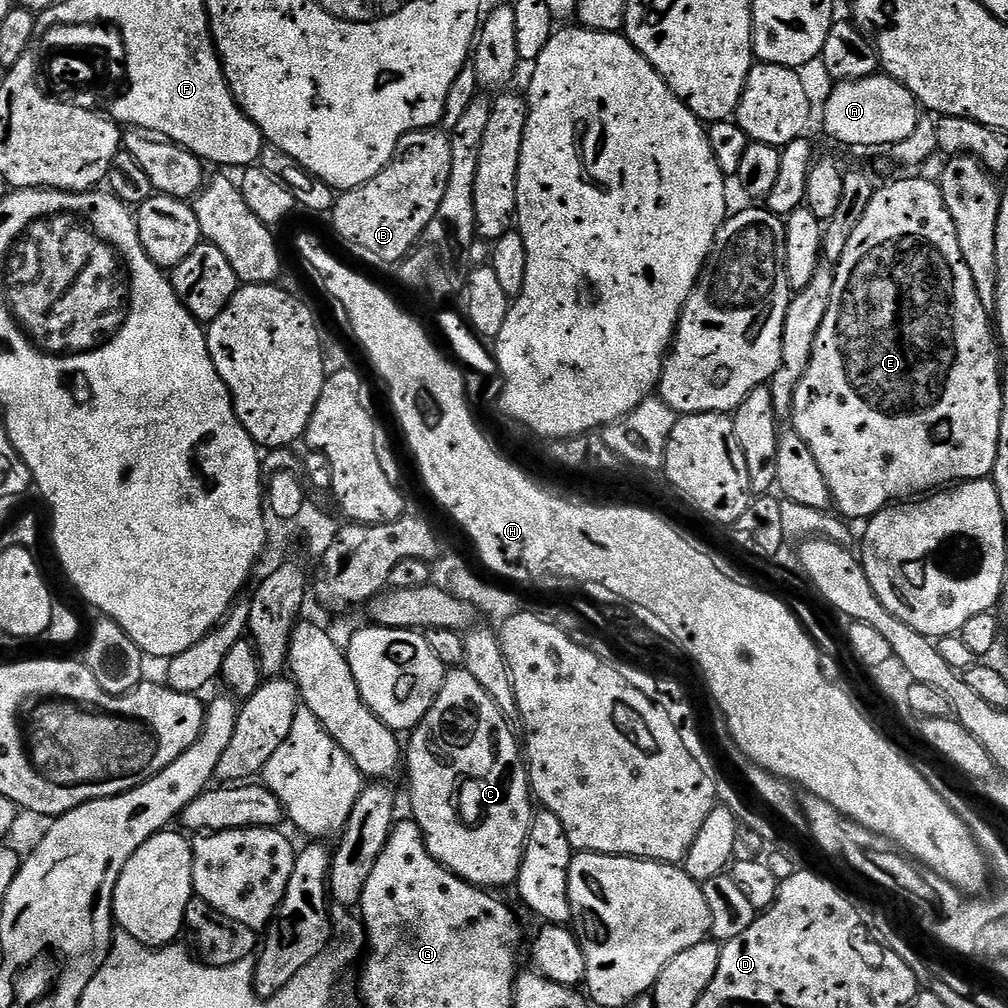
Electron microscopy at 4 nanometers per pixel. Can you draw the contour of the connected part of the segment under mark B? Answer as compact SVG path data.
M439 127L421 128L418 132L406 134L400 139L400 147L394 159L374 178L370 178L370 182L341 191L337 195L336 205L330 213L332 228L337 238L352 251L353 261L361 260L376 268L384 268L387 264L396 266L417 247L431 220L438 214L438 206L445 197L450 179L451 138L447 131L440 131Z

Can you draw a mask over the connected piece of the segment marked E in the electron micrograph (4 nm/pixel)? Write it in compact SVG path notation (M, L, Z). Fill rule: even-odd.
M916 178L896 180L885 188L877 187L870 206L866 206L866 214L862 214L862 222L858 222L834 271L834 298L830 298L830 310L826 310L822 330L818 330L810 366L796 387L790 423L818 461L818 470L822 470L822 478L826 478L832 491L835 511L849 521L864 522L893 502L920 498L957 482L991 477L998 454L998 426L1002 422L1002 348L994 331L993 317L989 309L982 306L978 290L974 290L974 278L970 278L970 266L966 266L962 258L958 230L954 230L954 218L950 218L950 210L946 210L946 202L942 202L939 183Z

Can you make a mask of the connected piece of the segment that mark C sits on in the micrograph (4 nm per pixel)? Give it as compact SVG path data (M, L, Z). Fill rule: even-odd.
M461 666L445 671L444 681L434 706L430 706L430 710L422 718L422 722L411 729L412 741L409 744L407 741L406 744L406 772L408 768L408 784L412 787L411 819L415 820L417 826L422 830L426 846L439 864L443 864L444 867L449 868L456 876L461 876L466 882L485 890L500 890L496 888L504 888L507 884L509 886L515 885L516 879L520 877L520 867L524 862L524 847L528 841L534 815L534 807L532 808L534 797L528 783L528 770L525 757L522 755L522 744L517 733L516 736L512 733L512 728L513 725L510 721L498 710L494 698L490 698L490 694L486 694L486 690L482 690L482 686L478 686L474 674L470 674Z

